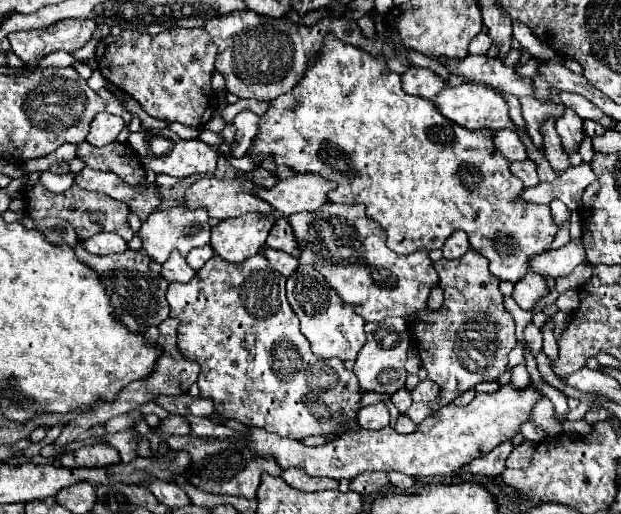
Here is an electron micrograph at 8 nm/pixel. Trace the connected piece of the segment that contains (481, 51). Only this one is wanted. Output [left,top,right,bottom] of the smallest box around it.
[470,33,492,55]

